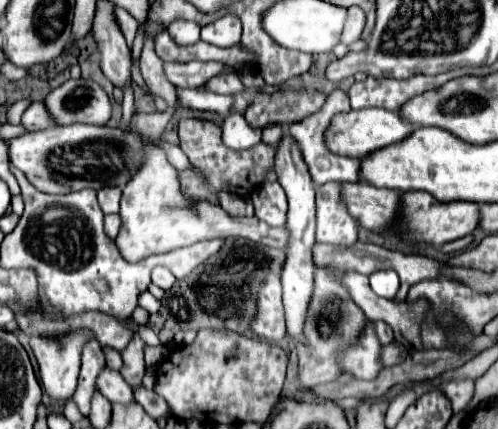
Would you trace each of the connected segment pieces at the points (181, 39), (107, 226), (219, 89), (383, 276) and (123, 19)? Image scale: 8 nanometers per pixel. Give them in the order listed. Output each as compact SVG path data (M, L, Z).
M172 21L168 33L176 45L194 45L200 41L200 25L192 21Z
M106 215L104 217L104 231L110 239L114 239L118 235L118 229L120 229L120 215Z
M228 71L228 73L222 73L216 79L208 81L200 89L208 89L208 91L214 91L214 93L220 93L220 95L236 95L236 93L244 91L246 87L242 85L242 81L240 81L236 71Z
M384 269L384 271L376 271L372 277L370 277L370 287L376 295L386 299L393 299L394 295L398 293L400 289L400 281L398 281L398 275L390 269Z
M116 7L116 21L118 21L118 25L120 25L120 29L122 29L122 33L124 33L126 41L128 41L128 47L132 49L132 41L134 41L136 31L138 31L138 23L136 23L136 19L134 19L132 15L128 15L126 9Z

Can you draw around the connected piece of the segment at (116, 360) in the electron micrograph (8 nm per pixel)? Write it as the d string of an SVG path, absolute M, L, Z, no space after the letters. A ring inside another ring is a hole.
M102 347L102 351L104 351L104 357L106 357L106 367L120 371L120 367L122 367L120 353L116 353L116 349L108 349L108 347Z

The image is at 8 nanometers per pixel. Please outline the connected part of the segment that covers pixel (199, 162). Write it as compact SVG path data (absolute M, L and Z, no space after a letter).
M192 117L178 121L180 147L192 163L192 169L186 169L180 173L180 191L192 205L196 201L208 201L208 203L220 205L218 195L222 191L250 197L252 191L256 191L264 183L264 175L274 167L272 145L266 145L264 141L260 141L260 145L254 145L252 149L234 151L224 145L220 137L220 129L222 127L212 121L202 121L202 119L192 119Z

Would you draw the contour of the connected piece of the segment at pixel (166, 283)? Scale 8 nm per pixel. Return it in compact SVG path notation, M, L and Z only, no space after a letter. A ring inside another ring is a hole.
M156 267L152 271L152 283L158 285L160 289L164 289L164 291L168 291L174 285L174 281L176 281L174 275L168 269L164 269L164 267Z

